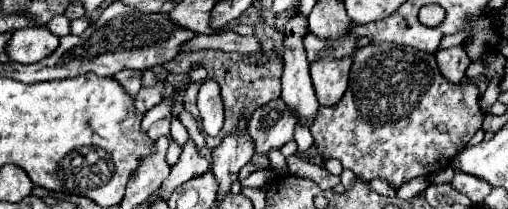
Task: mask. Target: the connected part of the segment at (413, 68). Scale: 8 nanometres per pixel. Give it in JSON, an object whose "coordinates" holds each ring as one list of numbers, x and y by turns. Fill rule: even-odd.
{"coordinates":[[368,44,354,52,348,90,334,108,320,108,312,126,312,136,322,160,340,160,342,166,352,170,358,178,372,180,378,176,398,190,414,178,428,178,450,166,442,164,442,160,454,160,466,142,482,128,482,122,484,112,478,104,478,88,470,82,446,82,432,54,398,44]]}

